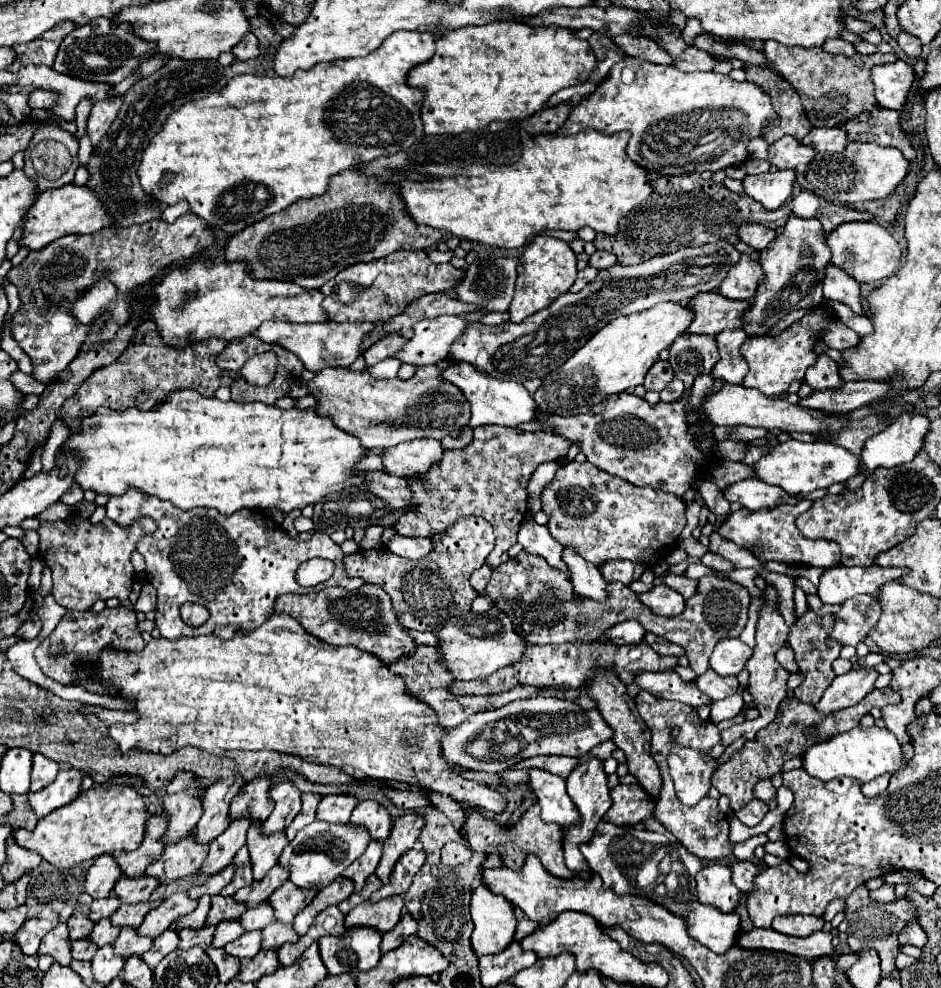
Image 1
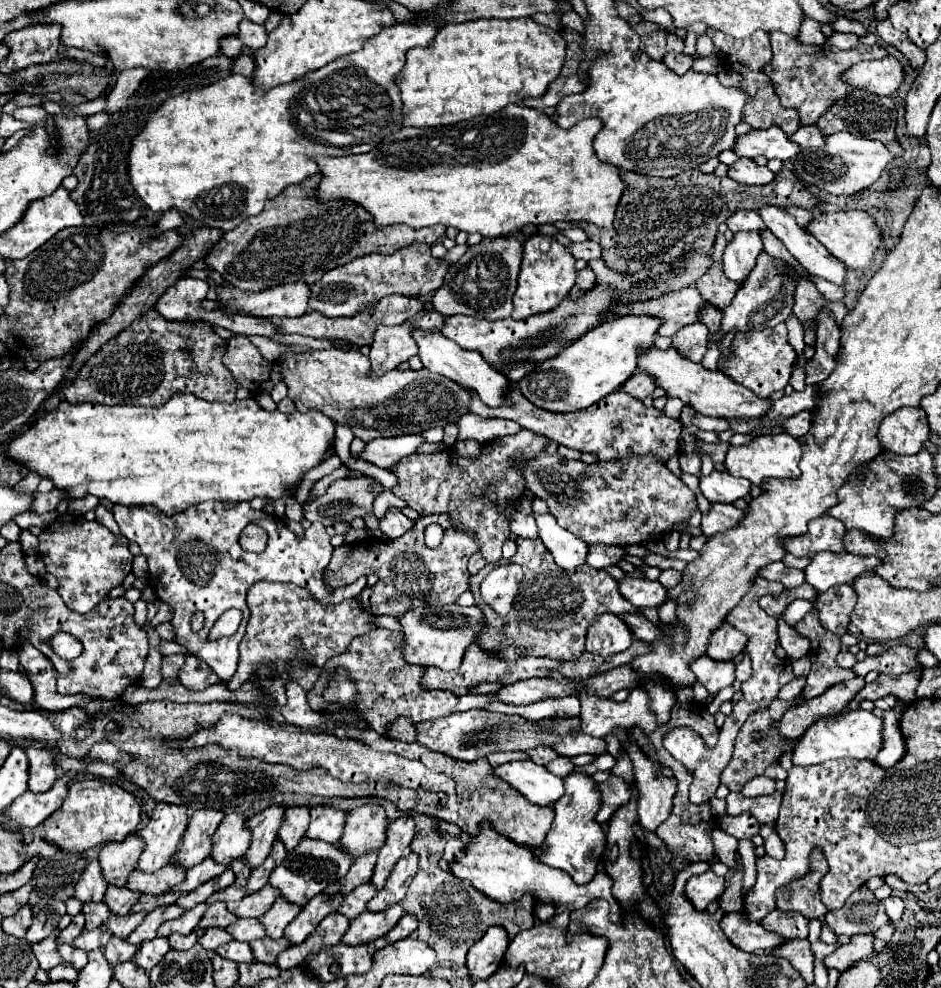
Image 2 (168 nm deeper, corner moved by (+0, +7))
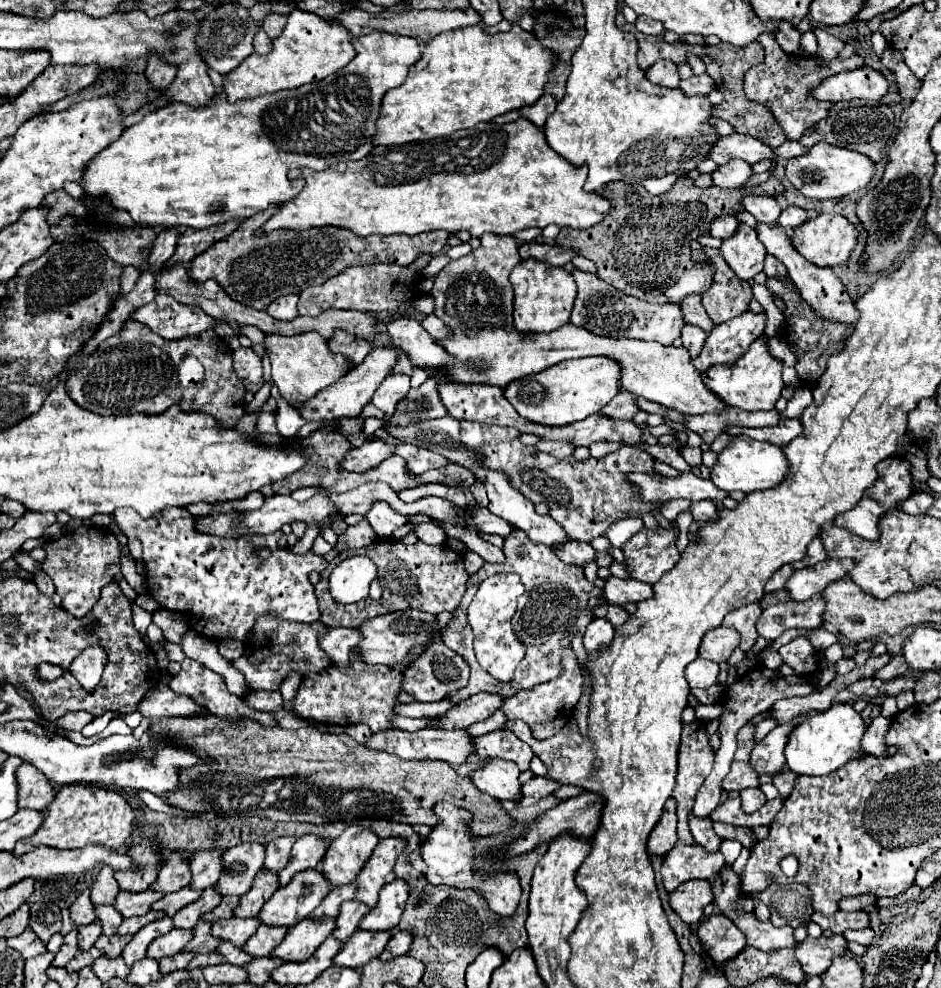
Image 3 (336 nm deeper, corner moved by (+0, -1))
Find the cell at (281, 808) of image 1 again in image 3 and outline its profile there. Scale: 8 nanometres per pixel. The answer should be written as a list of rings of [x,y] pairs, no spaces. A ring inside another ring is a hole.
[[[243,842],[235,848],[223,852],[223,872],[215,884],[217,894],[221,896],[241,896],[251,888],[255,874],[263,868],[265,850],[261,844]]]

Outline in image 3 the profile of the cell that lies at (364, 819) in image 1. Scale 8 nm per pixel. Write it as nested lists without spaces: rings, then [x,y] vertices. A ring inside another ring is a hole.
[[[347,826],[343,834],[333,840],[321,860],[321,874],[329,878],[333,886],[355,882],[363,864],[373,854],[379,838],[363,826]]]

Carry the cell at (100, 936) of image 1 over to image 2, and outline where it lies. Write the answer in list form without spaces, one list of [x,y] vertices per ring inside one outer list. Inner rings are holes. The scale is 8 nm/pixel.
[[[101,928],[83,930],[73,944],[77,944],[77,948],[91,952],[91,950],[97,950],[97,948],[104,948],[111,936],[112,933],[109,930],[103,931]]]

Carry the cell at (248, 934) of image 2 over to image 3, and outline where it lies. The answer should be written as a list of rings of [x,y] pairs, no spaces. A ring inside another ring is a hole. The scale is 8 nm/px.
[[[221,942],[221,944],[217,946],[217,952],[223,954],[229,964],[235,964],[235,966],[245,966],[247,962],[253,960],[249,954],[245,954],[241,948],[233,946],[231,942]]]

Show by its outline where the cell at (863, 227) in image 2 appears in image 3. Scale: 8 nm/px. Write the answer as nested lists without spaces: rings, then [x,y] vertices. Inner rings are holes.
[[[819,214],[819,216],[803,222],[801,226],[797,226],[793,230],[791,242],[793,242],[795,250],[809,262],[823,266],[823,268],[831,268],[831,266],[837,266],[837,264],[843,264],[849,260],[849,256],[855,248],[855,242],[857,242],[857,230],[847,218],[843,218],[839,214]]]

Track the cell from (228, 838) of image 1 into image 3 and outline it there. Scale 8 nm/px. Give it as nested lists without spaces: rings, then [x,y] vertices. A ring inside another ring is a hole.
[[[187,886],[179,892],[171,892],[171,894],[163,896],[159,902],[155,902],[155,906],[151,906],[151,910],[161,910],[167,916],[175,916],[175,912],[179,912],[183,906],[195,902],[199,896],[201,896],[201,892],[195,892]]]

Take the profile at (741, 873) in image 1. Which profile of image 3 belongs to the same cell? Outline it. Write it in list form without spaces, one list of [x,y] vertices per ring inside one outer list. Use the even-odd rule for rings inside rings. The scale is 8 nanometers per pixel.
[[[693,812],[689,814],[689,828],[691,828],[691,834],[695,838],[697,844],[701,844],[707,852],[715,852],[719,850],[719,844],[721,844],[721,838],[713,832],[713,822],[709,816],[695,816]]]

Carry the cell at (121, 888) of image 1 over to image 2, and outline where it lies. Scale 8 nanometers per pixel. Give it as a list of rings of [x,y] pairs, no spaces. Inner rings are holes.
[[[107,886],[107,894],[105,894],[105,904],[109,906],[111,912],[123,916],[131,910],[133,904],[137,904],[141,898],[141,894],[135,894],[135,890],[127,890],[127,886]]]

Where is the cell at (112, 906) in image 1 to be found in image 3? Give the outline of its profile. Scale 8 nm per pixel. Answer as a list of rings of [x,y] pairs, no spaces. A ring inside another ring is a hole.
[[[93,922],[89,926],[79,926],[79,950],[87,952],[93,948],[93,944],[97,942],[97,938],[101,936],[101,926],[99,922]]]

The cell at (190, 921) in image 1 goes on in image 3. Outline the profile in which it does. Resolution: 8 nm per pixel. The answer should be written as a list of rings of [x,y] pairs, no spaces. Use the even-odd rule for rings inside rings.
[[[173,928],[169,934],[163,934],[159,938],[155,938],[149,948],[147,948],[147,958],[159,960],[163,956],[171,956],[181,952],[191,940],[191,930],[177,930]]]

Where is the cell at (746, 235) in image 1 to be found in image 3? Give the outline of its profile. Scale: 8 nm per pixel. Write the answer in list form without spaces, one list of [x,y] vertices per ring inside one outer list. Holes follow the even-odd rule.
[[[719,216],[711,222],[709,226],[709,234],[715,238],[729,238],[731,234],[737,232],[739,220],[735,216]]]

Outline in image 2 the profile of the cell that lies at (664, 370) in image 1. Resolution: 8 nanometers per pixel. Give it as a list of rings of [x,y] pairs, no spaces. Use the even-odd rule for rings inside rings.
[[[635,372],[635,374],[623,384],[623,390],[629,392],[633,398],[643,400],[645,396],[651,396],[651,394],[653,394],[655,382],[651,382],[651,378],[647,378],[647,374]]]

